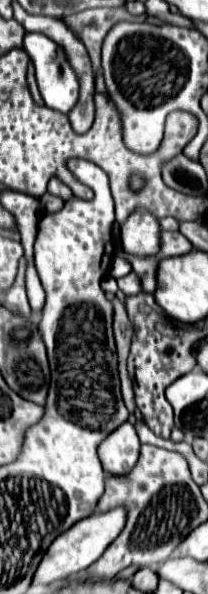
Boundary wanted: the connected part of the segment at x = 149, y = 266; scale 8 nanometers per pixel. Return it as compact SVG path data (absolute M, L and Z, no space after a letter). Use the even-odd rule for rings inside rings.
M119 250L119 256L127 258L133 266L133 272L141 278L141 292L145 294L153 294L155 292L155 286L157 286L157 264L159 264L159 258L157 256L151 256L151 258L137 258L137 256L127 256L123 250Z

